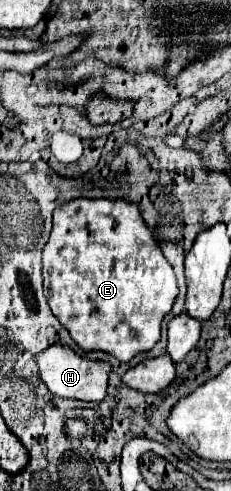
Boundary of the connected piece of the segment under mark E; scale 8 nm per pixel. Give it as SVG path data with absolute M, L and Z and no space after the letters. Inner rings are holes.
M77 198L55 208L53 228L43 248L43 286L53 314L81 350L107 352L121 362L129 362L159 342L161 320L177 298L177 280L171 264L153 240L139 208L125 200Z

